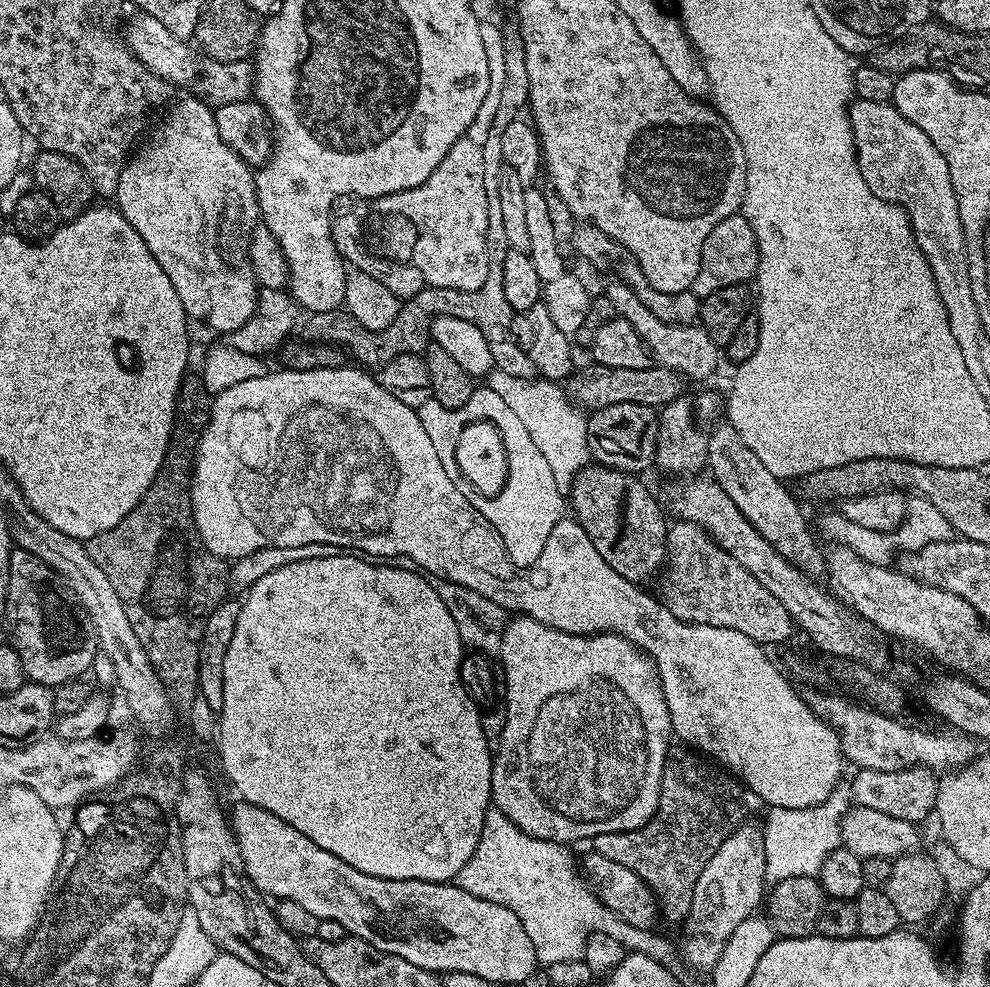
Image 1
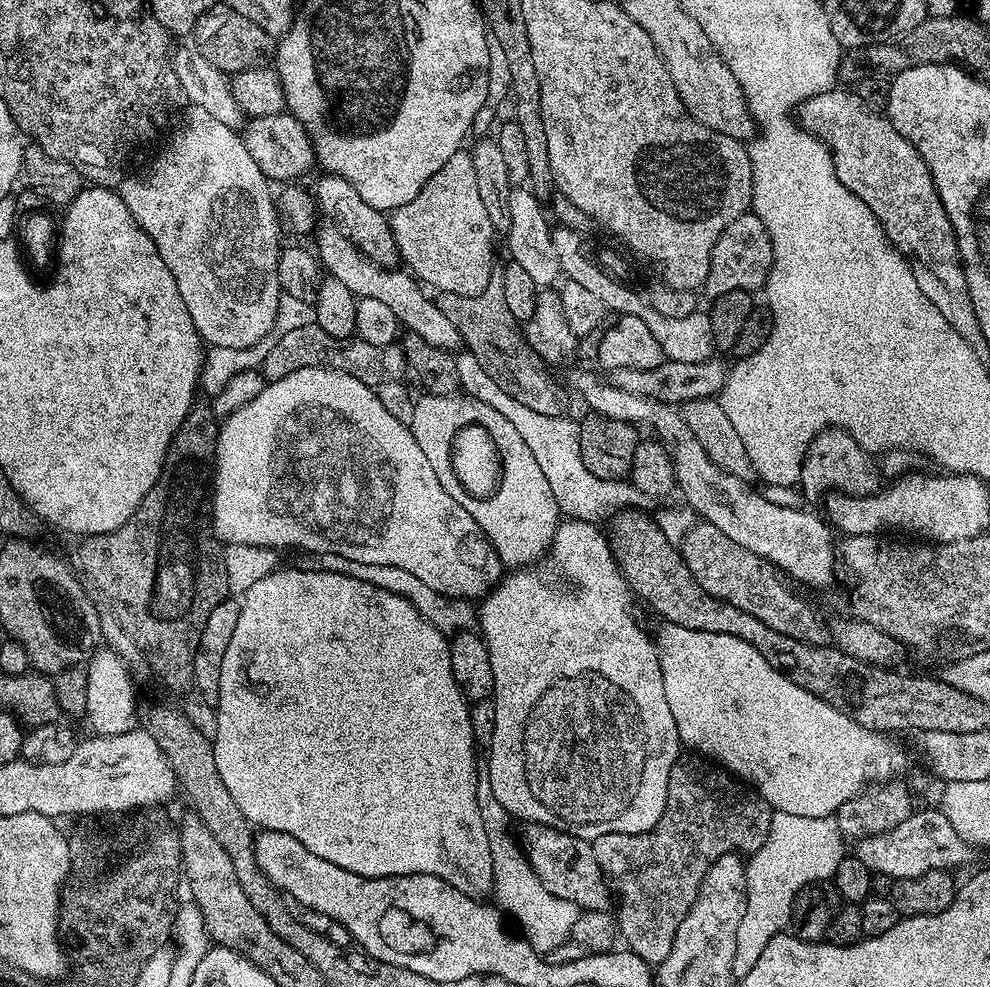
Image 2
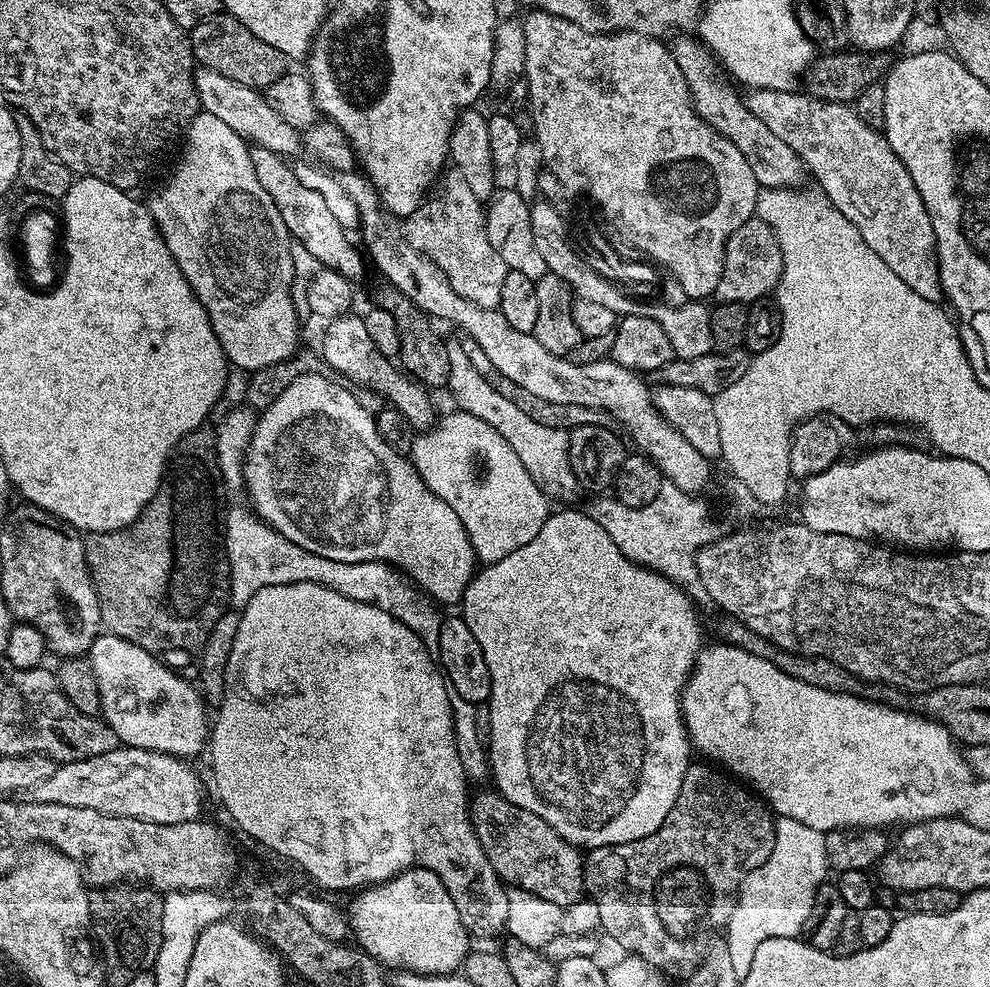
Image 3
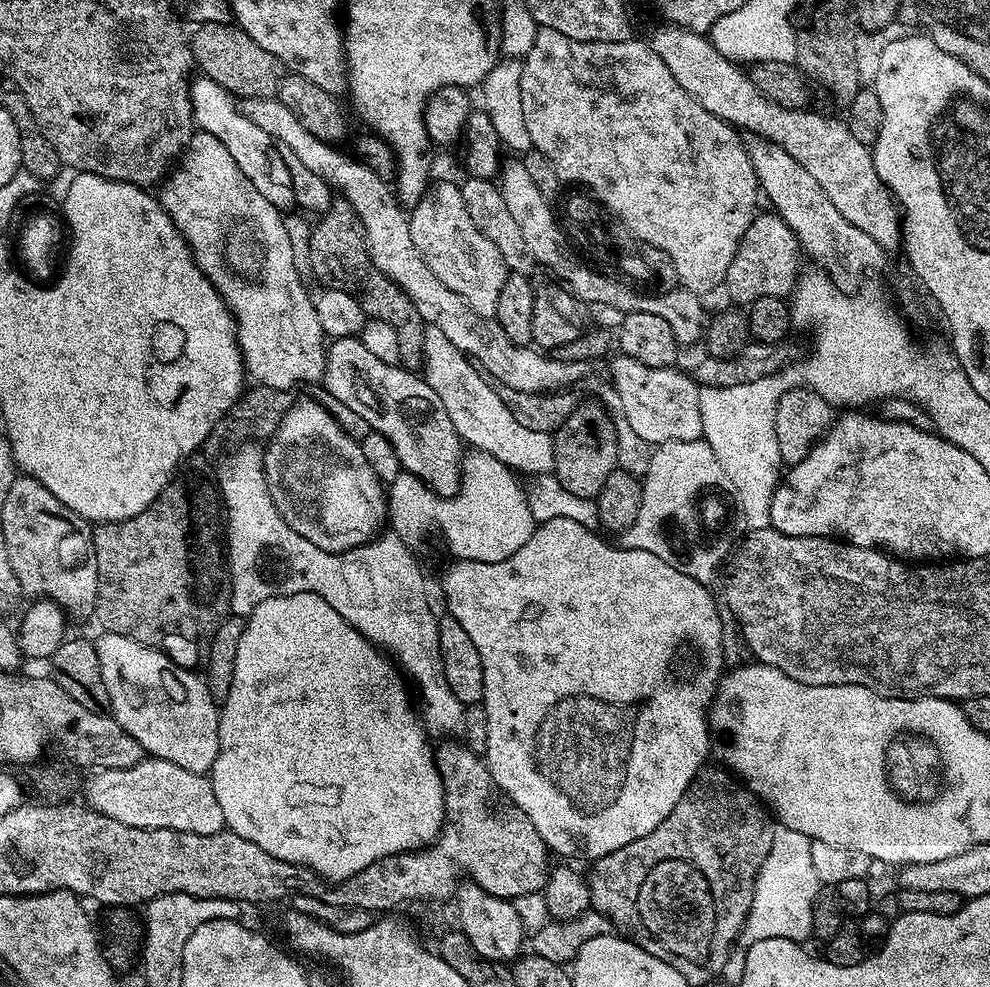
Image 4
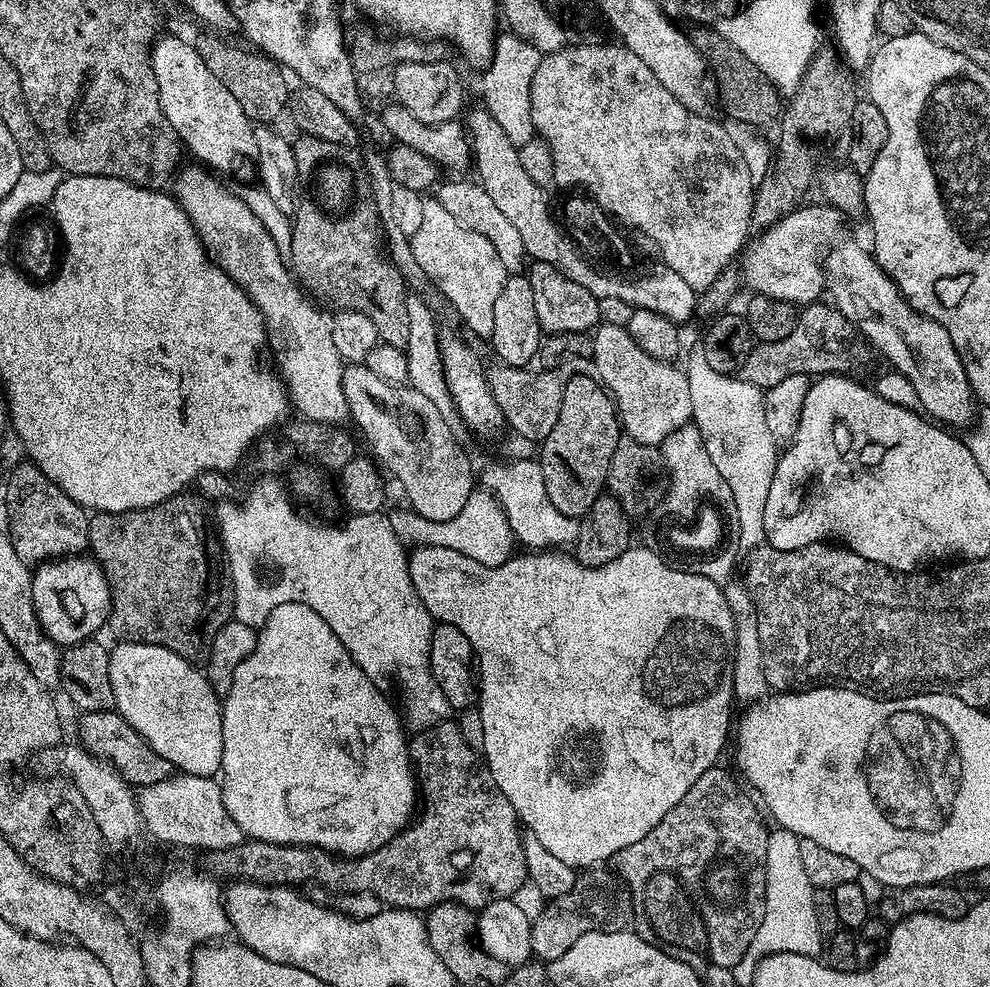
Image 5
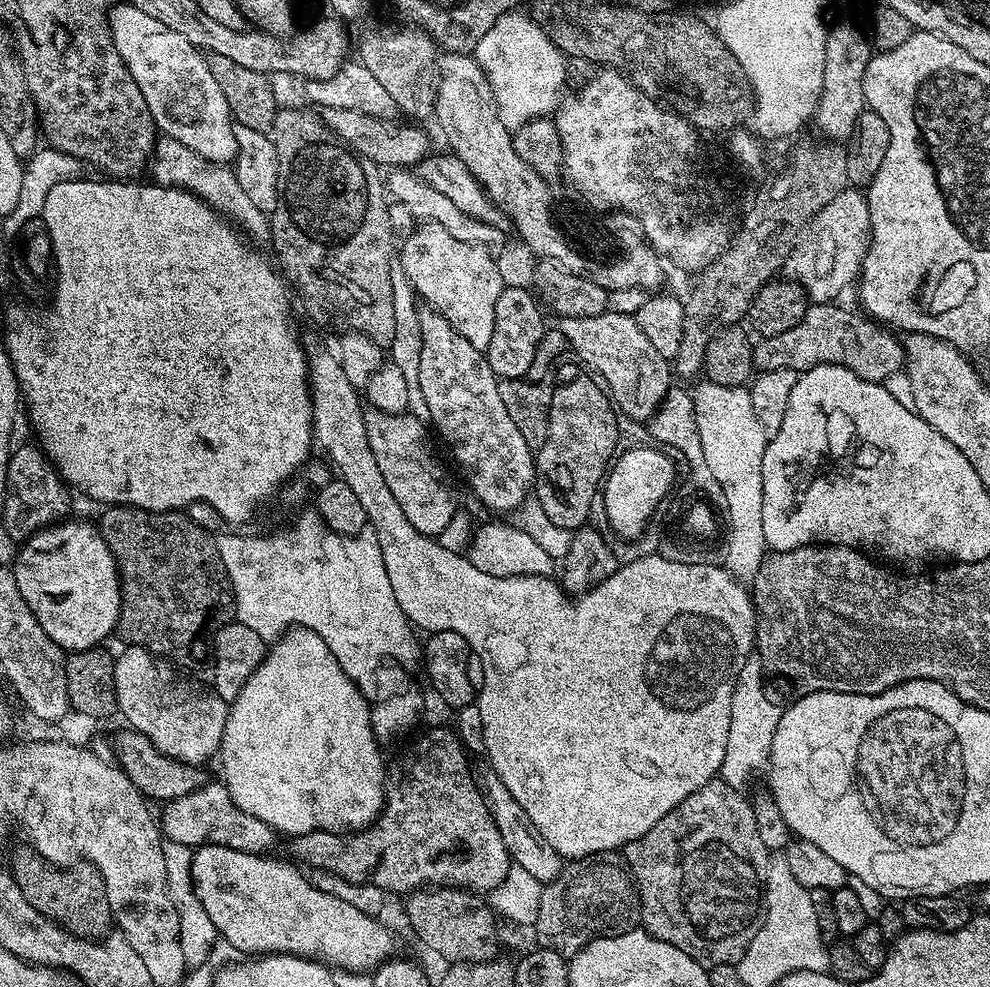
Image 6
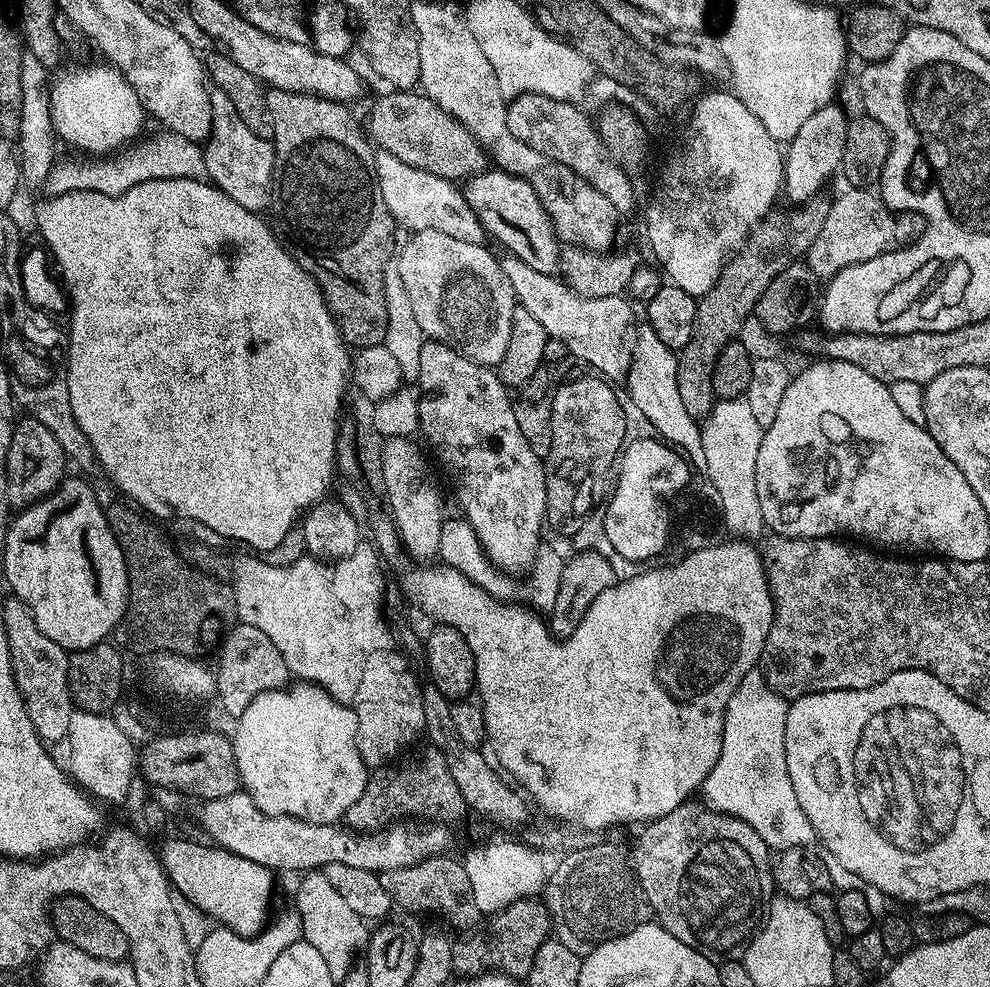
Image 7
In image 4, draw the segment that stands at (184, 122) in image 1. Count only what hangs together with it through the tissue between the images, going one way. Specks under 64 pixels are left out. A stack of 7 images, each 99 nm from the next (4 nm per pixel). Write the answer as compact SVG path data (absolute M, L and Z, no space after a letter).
M199 130L193 131L178 167L163 181L160 190L159 202L184 235L194 262L202 274L210 278L236 319L236 341L244 359L245 373L251 379L253 376L256 384L274 389L295 390L299 384L319 385L324 378L326 335L318 320L313 293L308 293L305 277L296 269L294 246L290 246L290 234L286 234L281 209L254 190L246 174L238 168L238 162L230 158L230 150L226 150L218 138Z

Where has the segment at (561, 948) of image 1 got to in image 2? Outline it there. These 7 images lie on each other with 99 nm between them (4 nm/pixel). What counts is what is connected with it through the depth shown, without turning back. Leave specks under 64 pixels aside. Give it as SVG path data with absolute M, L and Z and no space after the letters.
M487 779L478 780L478 810L482 810L482 822L486 826L486 838L490 842L490 854L494 862L496 880L492 883L492 892L496 896L495 903L501 912L513 912L520 919L519 927L535 952L543 954L562 946L570 939L582 909L574 902L566 902L566 898L550 894L550 890L542 886L538 874L522 851L521 841L512 837L513 817L508 815L502 802L494 798L494 790Z

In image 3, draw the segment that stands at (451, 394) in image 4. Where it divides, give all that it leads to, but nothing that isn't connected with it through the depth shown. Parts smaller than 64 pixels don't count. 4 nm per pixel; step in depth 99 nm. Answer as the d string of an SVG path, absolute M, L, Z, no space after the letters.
M451 339L447 341L446 354L450 360L450 376L446 388L447 391L452 391L452 396L456 399L455 407L461 412L474 414L474 418L482 418L482 422L494 426L494 430L498 430L498 434L502 434L502 438L506 438L506 442L508 442L518 454L522 466L526 466L530 478L534 478L534 482L544 491L545 496L551 498L553 501L571 501L568 499L570 499L576 492L578 477L573 474L570 460L568 458L569 433L563 428L555 428L554 426L546 426L542 425L541 422L536 422L534 418L524 412L523 408L516 406L515 402L503 391L500 393L499 390L496 389L474 365L472 365L472 360L468 357L467 350L464 349L458 341Z

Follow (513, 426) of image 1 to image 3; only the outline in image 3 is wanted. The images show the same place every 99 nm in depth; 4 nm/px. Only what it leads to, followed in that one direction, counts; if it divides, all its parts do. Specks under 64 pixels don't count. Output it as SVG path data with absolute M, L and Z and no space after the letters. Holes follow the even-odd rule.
M451 411L446 413L441 420L439 417L431 428L421 431L417 435L420 436L417 440L415 437L411 441L410 459L416 473L424 479L425 486L435 496L442 498L442 502L446 502L450 506L450 510L454 510L454 514L458 514L462 526L466 528L472 548L476 551L477 561L490 565L506 558L506 554L514 554L514 550L518 550L518 546L526 546L526 542L530 542L530 538L534 538L534 534L538 534L538 530L542 530L542 526L550 514L550 507L548 508L550 500L534 482L534 478L530 478L530 474L526 470L526 466L522 466L518 454L506 442L506 438L502 438L502 434L498 434L498 430L494 430L494 426L482 422L482 418L474 418L474 414L469 412ZM476 440L478 440L478 454L482 458L490 460L490 464L488 464L490 470L486 470L486 478L482 478L482 480L478 474L474 480L474 474L472 474L474 452L468 452L468 446L474 444Z

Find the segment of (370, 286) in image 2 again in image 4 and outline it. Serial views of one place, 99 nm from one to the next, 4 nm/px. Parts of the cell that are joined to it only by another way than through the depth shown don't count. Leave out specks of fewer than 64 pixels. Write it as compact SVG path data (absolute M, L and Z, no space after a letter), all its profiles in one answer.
M197 75L191 81L190 95L195 127L201 132L209 132L211 136L218 138L218 142L222 142L222 146L230 150L230 158L238 162L238 168L242 170L242 174L246 174L254 190L258 190L258 194L262 194L275 208L286 210L286 207L296 198L296 193L293 190L289 168L281 158L274 141L266 134L266 130L262 130L244 117L232 93L218 86L218 82L214 82L209 76Z

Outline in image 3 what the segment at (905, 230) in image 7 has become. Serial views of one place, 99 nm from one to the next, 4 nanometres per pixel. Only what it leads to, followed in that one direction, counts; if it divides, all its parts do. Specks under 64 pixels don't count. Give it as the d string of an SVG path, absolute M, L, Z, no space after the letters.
M753 218L742 222L726 242L722 278L718 278L715 299L721 304L753 304L775 293L782 274L782 250L774 230L765 220Z

